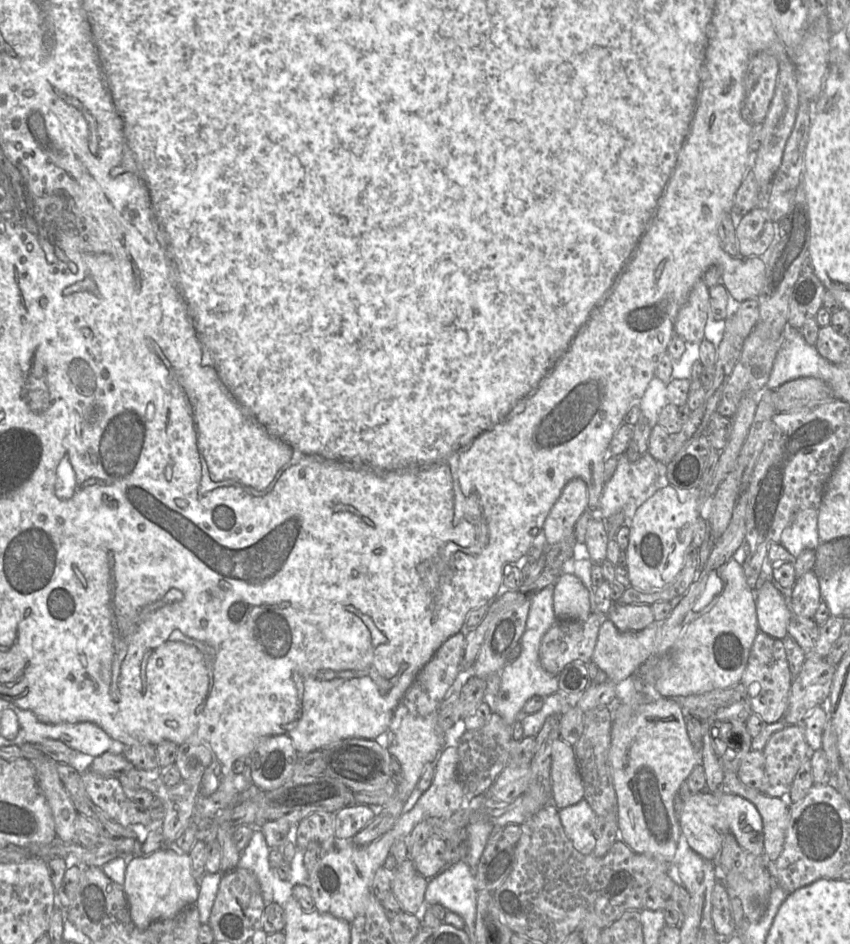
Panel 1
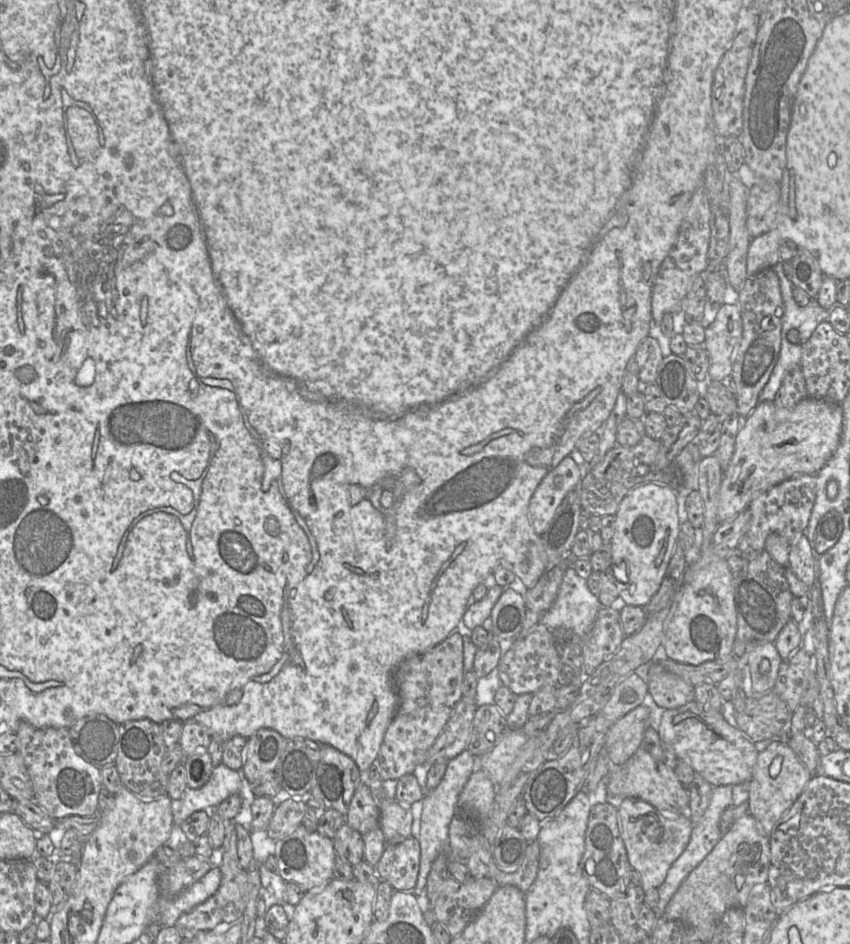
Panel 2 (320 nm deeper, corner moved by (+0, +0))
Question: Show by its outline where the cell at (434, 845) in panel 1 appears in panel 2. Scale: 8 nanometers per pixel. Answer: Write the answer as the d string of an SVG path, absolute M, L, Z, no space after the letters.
M410 836L401 843L387 844L376 868L379 878L388 882L394 891L413 892L420 870L421 847L419 839Z

